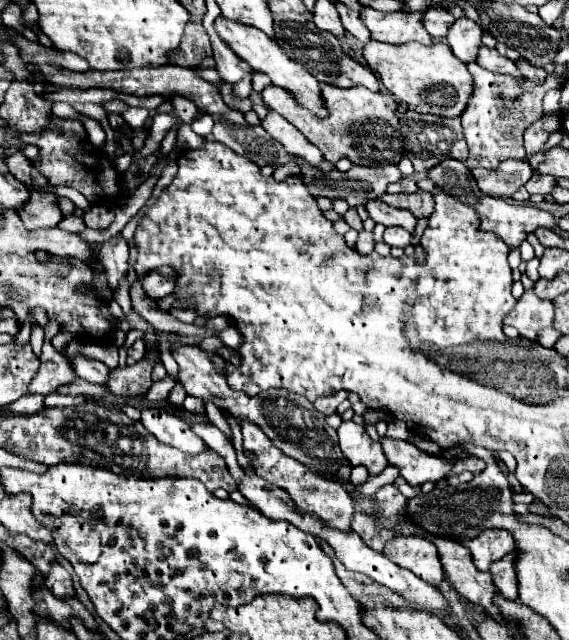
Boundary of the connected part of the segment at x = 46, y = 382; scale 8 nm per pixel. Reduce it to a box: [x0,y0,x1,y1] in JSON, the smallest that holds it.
[29,343,77,395]

